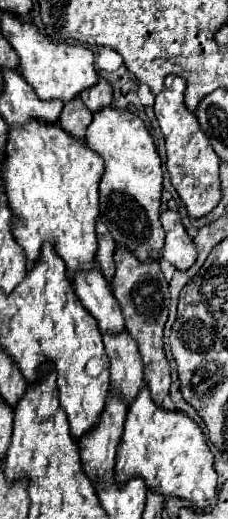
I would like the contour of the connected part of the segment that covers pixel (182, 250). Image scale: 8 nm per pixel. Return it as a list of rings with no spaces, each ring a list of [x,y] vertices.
[[[164,211],[162,217],[162,227],[166,231],[166,243],[162,249],[162,259],[170,261],[178,271],[188,271],[198,253],[196,253],[196,245],[192,241],[192,237],[186,233],[178,211]]]

